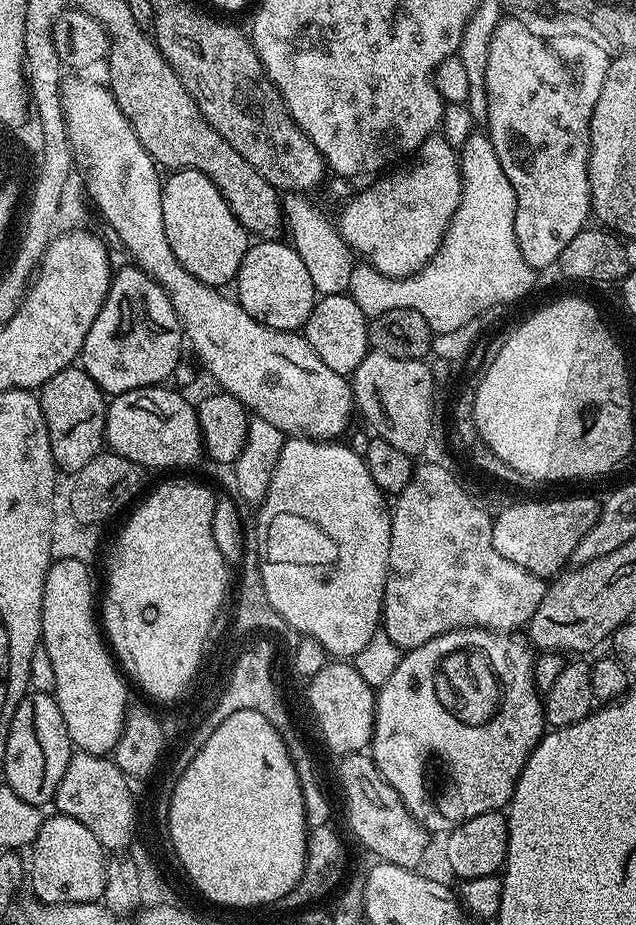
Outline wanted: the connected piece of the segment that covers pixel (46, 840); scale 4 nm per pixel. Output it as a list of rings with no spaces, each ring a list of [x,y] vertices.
[[[52,814],[41,822],[37,838],[30,845],[31,895],[43,904],[70,904],[73,902],[100,902],[106,890],[109,857],[105,848],[73,816]]]

